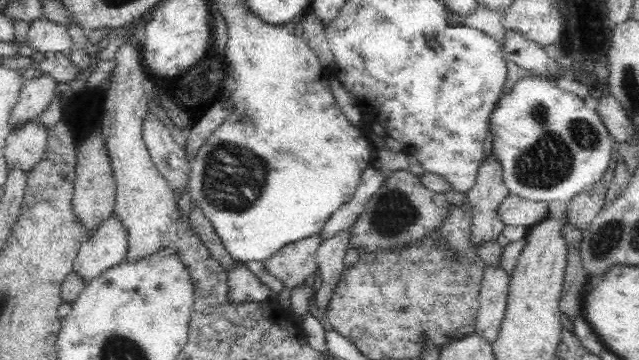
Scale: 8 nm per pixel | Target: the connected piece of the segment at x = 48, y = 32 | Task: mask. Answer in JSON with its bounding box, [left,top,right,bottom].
[27,17,73,53]

